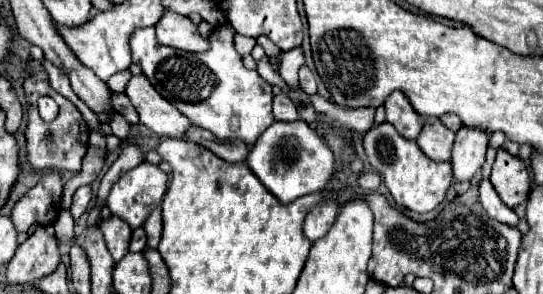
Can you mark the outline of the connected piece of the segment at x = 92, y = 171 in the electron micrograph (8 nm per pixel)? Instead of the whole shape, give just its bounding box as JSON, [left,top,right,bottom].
[62,146,106,208]

